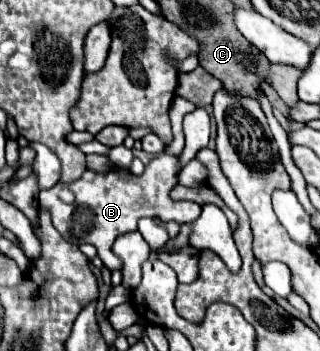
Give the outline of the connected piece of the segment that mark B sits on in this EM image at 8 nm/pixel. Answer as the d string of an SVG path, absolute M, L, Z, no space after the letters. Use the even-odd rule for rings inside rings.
M160 154L152 162L146 164L146 170L142 176L132 176L128 170L120 172L106 172L98 174L92 170L86 170L82 178L70 182L70 184L56 184L50 190L42 190L40 198L46 196L46 208L52 214L54 228L64 236L64 240L72 244L92 244L98 250L98 256L102 258L104 266L110 270L122 270L122 260L112 252L112 244L118 236L136 232L136 224L142 216L158 218L162 222L176 222L176 224L188 224L196 220L202 212L202 206L196 202L184 202L184 200L172 200L170 192L178 184L178 172L182 166L174 156ZM60 192L72 192L74 204L66 204L60 198Z

